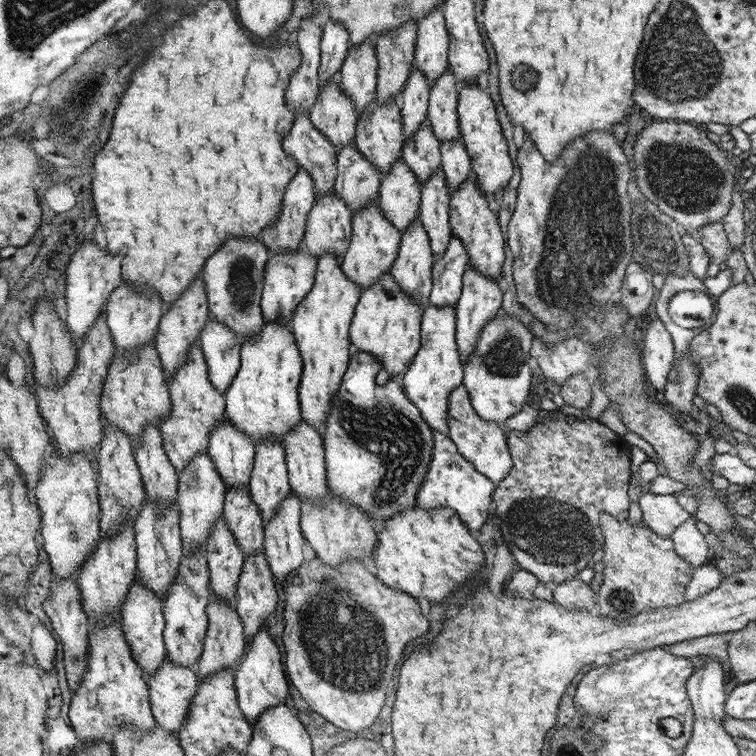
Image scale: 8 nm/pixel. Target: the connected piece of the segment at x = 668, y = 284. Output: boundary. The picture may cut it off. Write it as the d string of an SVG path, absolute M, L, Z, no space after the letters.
M691 272L687 274L669 274L665 276L665 284L663 288L659 290L659 296L653 304L653 312L657 314L657 318L663 322L663 328L669 332L671 340L673 340L673 348L675 348L675 356L683 356L683 352L689 348L693 336L699 336L701 332L707 330L707 326L701 326L701 328L693 328L693 330L687 330L687 328L681 328L677 324L671 322L671 316L667 312L667 304L669 300L679 294L679 292L705 292L707 294L707 288L701 280L697 280L697 276L693 276Z

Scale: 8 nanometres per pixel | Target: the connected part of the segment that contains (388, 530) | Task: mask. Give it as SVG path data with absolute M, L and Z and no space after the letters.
M417 508L405 510L391 520L385 520L377 532L377 544L373 550L373 564L379 580L387 588L395 588L411 594L419 602L425 598L429 604L443 602L451 592L459 590L465 582L473 580L483 566L483 552L479 544L467 532L467 526L449 508Z

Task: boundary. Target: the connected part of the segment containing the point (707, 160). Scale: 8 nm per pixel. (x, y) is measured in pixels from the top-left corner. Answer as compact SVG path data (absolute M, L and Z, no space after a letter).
M653 120L645 124L633 144L635 158L635 190L637 196L653 202L663 214L673 218L685 232L701 230L707 224L721 222L731 210L731 190L735 168L727 156L707 140L705 132L693 128L691 122L671 124L671 120Z

